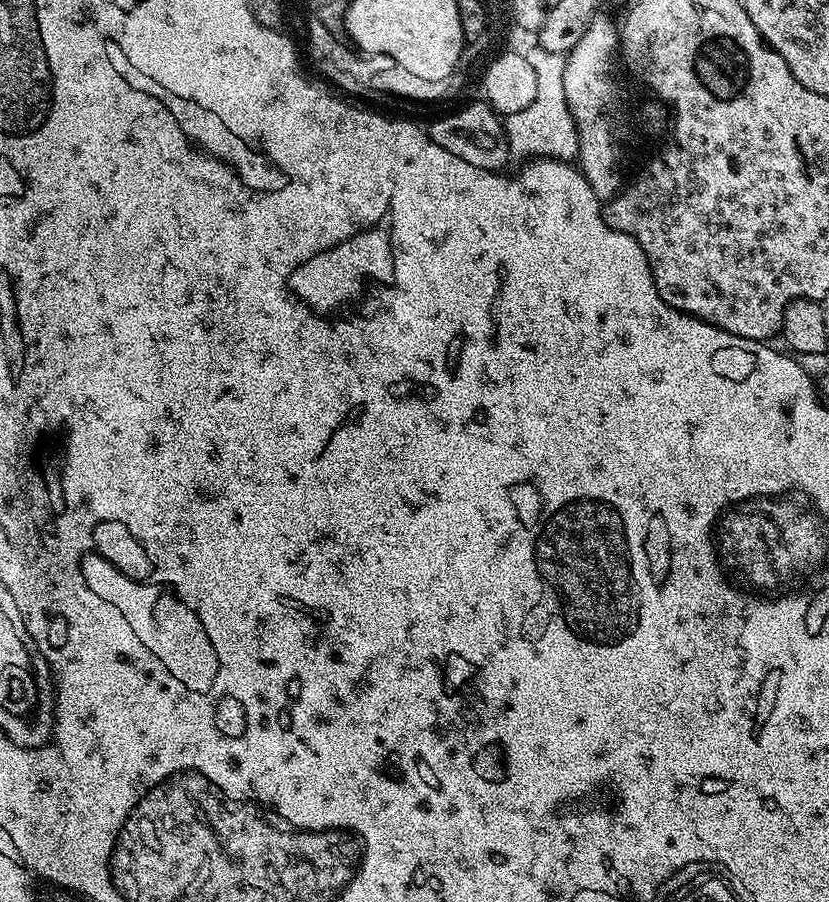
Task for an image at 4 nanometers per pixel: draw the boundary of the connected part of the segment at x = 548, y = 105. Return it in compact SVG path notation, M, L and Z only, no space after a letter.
M539 46L523 49L534 79L538 82L534 102L526 110L518 110L503 119L504 135L507 137L509 153L515 158L543 158L546 160L575 161L578 157L578 130L576 120L570 114L564 89L565 57L558 53L548 53Z

